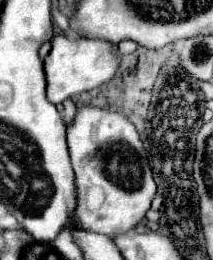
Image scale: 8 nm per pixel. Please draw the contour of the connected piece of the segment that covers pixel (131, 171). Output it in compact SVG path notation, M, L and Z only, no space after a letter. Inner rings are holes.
M85 105L77 109L73 125L67 127L67 145L77 181L77 219L81 227L107 237L135 227L149 211L157 185L133 123L121 113Z

